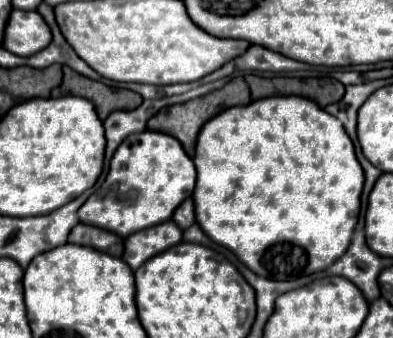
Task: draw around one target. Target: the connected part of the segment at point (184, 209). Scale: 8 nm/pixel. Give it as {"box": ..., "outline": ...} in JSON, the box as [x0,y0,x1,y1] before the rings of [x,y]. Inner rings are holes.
{"box":[174,198,196,230],"outline":[[[186,198],[182,204],[180,204],[180,208],[176,208],[176,212],[174,212],[174,222],[182,228],[182,230],[186,230],[186,228],[190,228],[196,220],[194,220],[194,202],[192,202],[192,198]]]}

